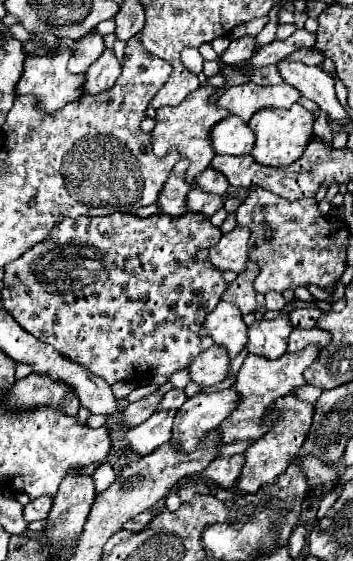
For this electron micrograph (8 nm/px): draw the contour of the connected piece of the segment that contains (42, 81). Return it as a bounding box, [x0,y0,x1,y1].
[16,45,84,113]

